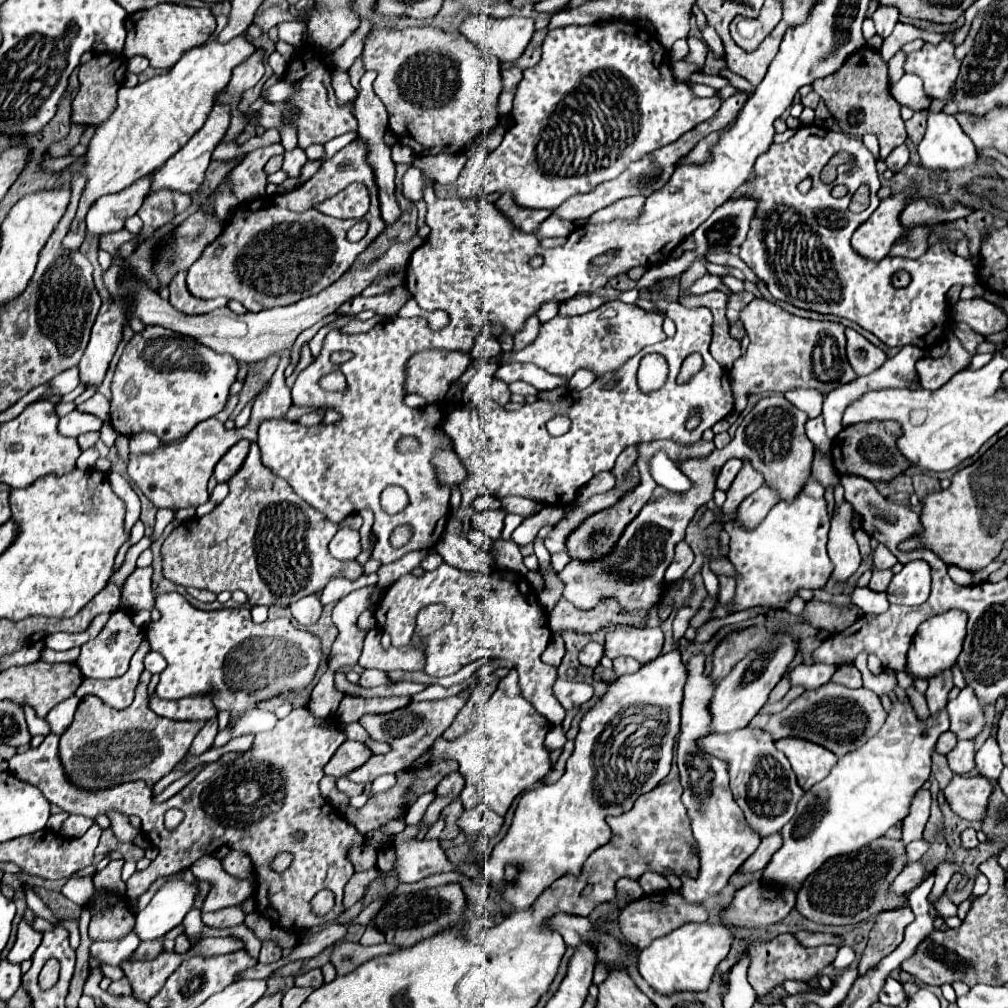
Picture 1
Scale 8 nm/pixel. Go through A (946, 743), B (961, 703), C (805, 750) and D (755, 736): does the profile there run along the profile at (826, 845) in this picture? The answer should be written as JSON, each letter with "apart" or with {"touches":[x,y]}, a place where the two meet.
{"A":{"touches":[939,737]},"B":{"touches":[948,718]},"C":{"touches":[825,777]},"D":{"touches":[781,829]}}

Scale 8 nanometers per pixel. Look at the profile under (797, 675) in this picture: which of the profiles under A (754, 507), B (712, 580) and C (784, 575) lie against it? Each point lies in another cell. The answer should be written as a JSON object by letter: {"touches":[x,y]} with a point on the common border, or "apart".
{"A":"apart","B":"apart","C":"apart"}

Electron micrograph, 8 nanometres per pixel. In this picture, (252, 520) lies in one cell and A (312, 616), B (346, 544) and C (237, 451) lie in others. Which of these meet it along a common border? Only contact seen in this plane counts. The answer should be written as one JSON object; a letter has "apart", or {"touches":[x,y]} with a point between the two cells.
{"A":{"touches":[303,597]},"B":{"touches":[333,555]},"C":{"touches":[241,465]}}

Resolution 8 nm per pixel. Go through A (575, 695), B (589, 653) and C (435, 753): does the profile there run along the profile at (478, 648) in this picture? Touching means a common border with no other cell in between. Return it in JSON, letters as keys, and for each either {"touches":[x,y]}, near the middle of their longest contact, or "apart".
{"A":{"touches":[555,697]},"B":"apart","C":{"touches":[529,701]}}

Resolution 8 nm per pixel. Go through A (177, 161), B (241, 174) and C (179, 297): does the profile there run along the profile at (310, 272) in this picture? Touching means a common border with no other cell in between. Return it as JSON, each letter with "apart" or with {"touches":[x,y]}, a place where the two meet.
{"A":"apart","B":{"touches":[249,201]},"C":{"touches":[197,297]}}

